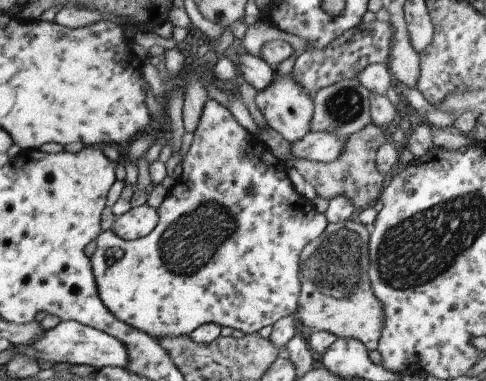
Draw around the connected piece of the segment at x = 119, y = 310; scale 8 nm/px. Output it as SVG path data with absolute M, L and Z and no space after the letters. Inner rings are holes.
M208 98L203 104L203 110L199 116L197 128L193 131L192 142L187 150L187 154L180 163L181 174L173 183L173 186L166 192L163 201L156 208L157 224L155 228L141 238L135 240L123 240L109 229L100 232L95 238L95 250L89 262L95 280L95 288L99 295L101 304L117 320L148 334L153 338L163 338L170 336L183 336L189 334L194 328L205 323L213 323L229 328L241 330L244 334L256 333L263 326L271 326L279 318L289 316L296 308L299 296L299 252L303 250L305 244L318 238L319 234L325 230L327 221L324 213L317 213L313 210L311 201L297 194L291 186L287 176L288 168L282 159L275 158L254 134L251 134L240 126L231 113L219 102Z

